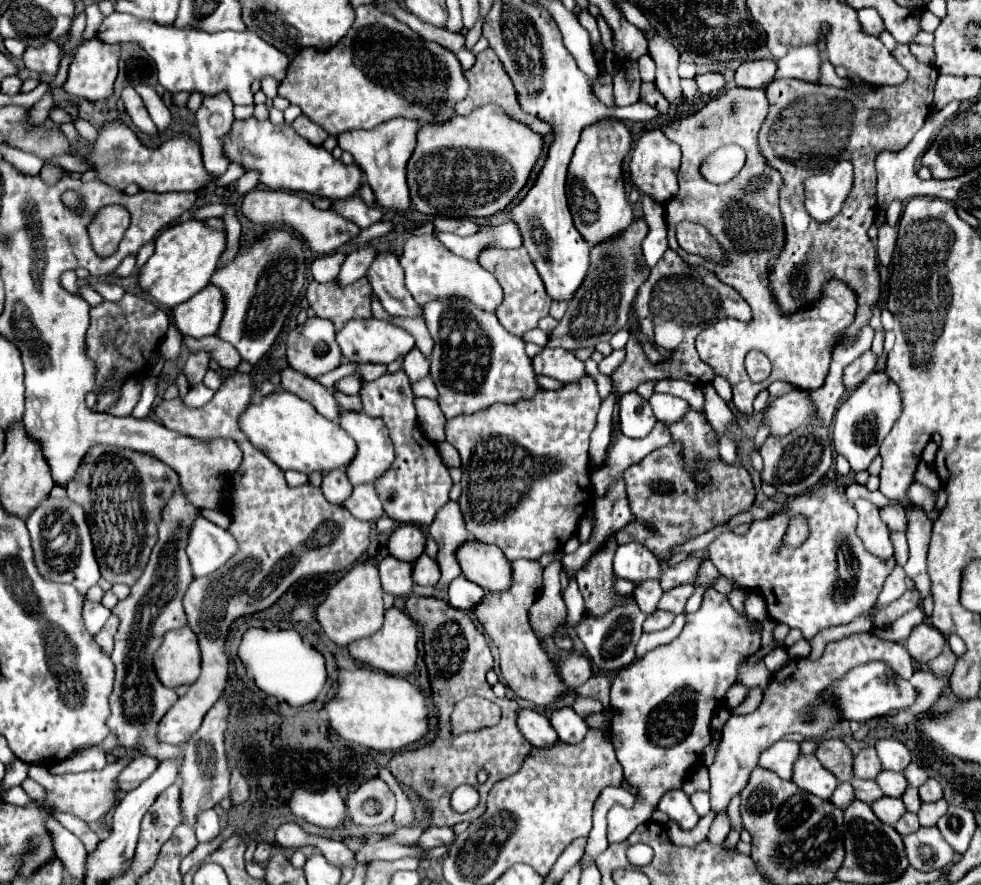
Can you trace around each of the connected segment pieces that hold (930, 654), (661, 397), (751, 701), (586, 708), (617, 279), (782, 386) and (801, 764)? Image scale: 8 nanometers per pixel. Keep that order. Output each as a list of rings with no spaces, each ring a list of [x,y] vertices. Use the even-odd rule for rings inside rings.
[[[919,624],[911,630],[909,640],[907,640],[907,652],[911,654],[911,658],[915,662],[929,662],[931,658],[935,658],[941,648],[945,644],[945,638],[941,632],[937,632],[933,626],[927,624]]]
[[[654,392],[648,401],[655,412],[655,418],[663,424],[675,424],[683,420],[689,410],[685,400],[671,394]]]
[[[749,688],[745,700],[741,702],[739,708],[735,708],[733,714],[743,714],[743,712],[751,712],[751,710],[755,710],[755,708],[759,706],[759,702],[761,702],[761,696],[763,696],[761,688]]]
[[[581,698],[581,700],[577,700],[577,702],[573,704],[573,708],[575,708],[583,718],[587,718],[587,716],[593,714],[593,712],[601,712],[603,710],[602,704],[599,704],[597,700],[591,700],[591,698]]]
[[[635,218],[619,236],[613,236],[611,240],[591,248],[587,276],[579,286],[579,292],[575,292],[571,298],[565,316],[559,320],[559,326],[549,334],[549,348],[565,348],[573,352],[577,348],[609,342],[615,332],[627,328],[631,304],[649,272],[649,266],[643,262],[641,254],[641,242],[647,234],[649,226],[645,218]]]
[[[771,382],[767,390],[769,390],[769,394],[771,394],[773,398],[777,398],[777,396],[783,396],[783,394],[795,390],[795,386],[793,386],[793,384],[787,384],[787,382]]]
[[[811,754],[811,756],[799,756],[799,760],[795,760],[795,768],[793,768],[793,776],[791,780],[803,788],[805,792],[811,792],[819,798],[831,798],[833,790],[837,788],[837,778],[825,770],[821,766],[821,762]]]

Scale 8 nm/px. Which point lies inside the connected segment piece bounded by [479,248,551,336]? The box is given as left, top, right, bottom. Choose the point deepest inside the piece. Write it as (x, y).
(526, 302)

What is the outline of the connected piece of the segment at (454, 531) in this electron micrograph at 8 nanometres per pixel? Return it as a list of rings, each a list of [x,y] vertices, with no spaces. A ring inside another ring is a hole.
[[[449,500],[437,512],[435,520],[429,526],[429,536],[439,544],[437,564],[441,568],[441,578],[439,584],[435,584],[435,590],[441,594],[441,590],[445,590],[447,584],[461,574],[461,568],[455,562],[455,550],[469,538],[457,502]]]

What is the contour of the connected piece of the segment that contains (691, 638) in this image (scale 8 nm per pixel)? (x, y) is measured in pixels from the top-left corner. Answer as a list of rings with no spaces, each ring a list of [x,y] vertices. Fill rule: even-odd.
[[[707,590],[703,595],[701,607],[695,614],[689,614],[689,616],[687,616],[687,622],[685,622],[683,632],[681,632],[673,642],[663,644],[663,646],[657,646],[655,650],[647,652],[643,658],[631,662],[627,668],[619,670],[619,672],[613,676],[613,682],[611,682],[611,708],[613,708],[613,712],[615,712],[615,716],[613,716],[613,728],[611,728],[611,732],[613,732],[613,746],[615,746],[615,752],[617,752],[617,760],[619,760],[619,764],[623,766],[625,780],[629,782],[629,786],[633,786],[633,788],[637,790],[637,794],[635,794],[635,804],[633,804],[633,808],[623,808],[621,804],[615,804],[615,806],[609,810],[609,814],[607,814],[607,822],[609,822],[609,826],[607,826],[607,838],[609,838],[609,842],[625,842],[625,840],[629,838],[629,834],[631,834],[639,824],[651,820],[651,816],[653,816],[653,812],[657,810],[657,804],[659,804],[659,800],[661,800],[661,796],[663,796],[665,792],[683,786],[687,774],[691,774],[691,770],[695,770],[697,762],[701,760],[703,748],[711,742],[711,718],[713,718],[717,706],[721,704],[721,700],[725,698],[725,692],[737,682],[737,664],[739,664],[745,656],[757,652],[759,646],[761,646],[761,624],[759,624],[757,620],[747,618],[745,614],[739,614],[739,612],[729,604],[729,600],[727,600],[725,594],[719,594],[717,590]]]

